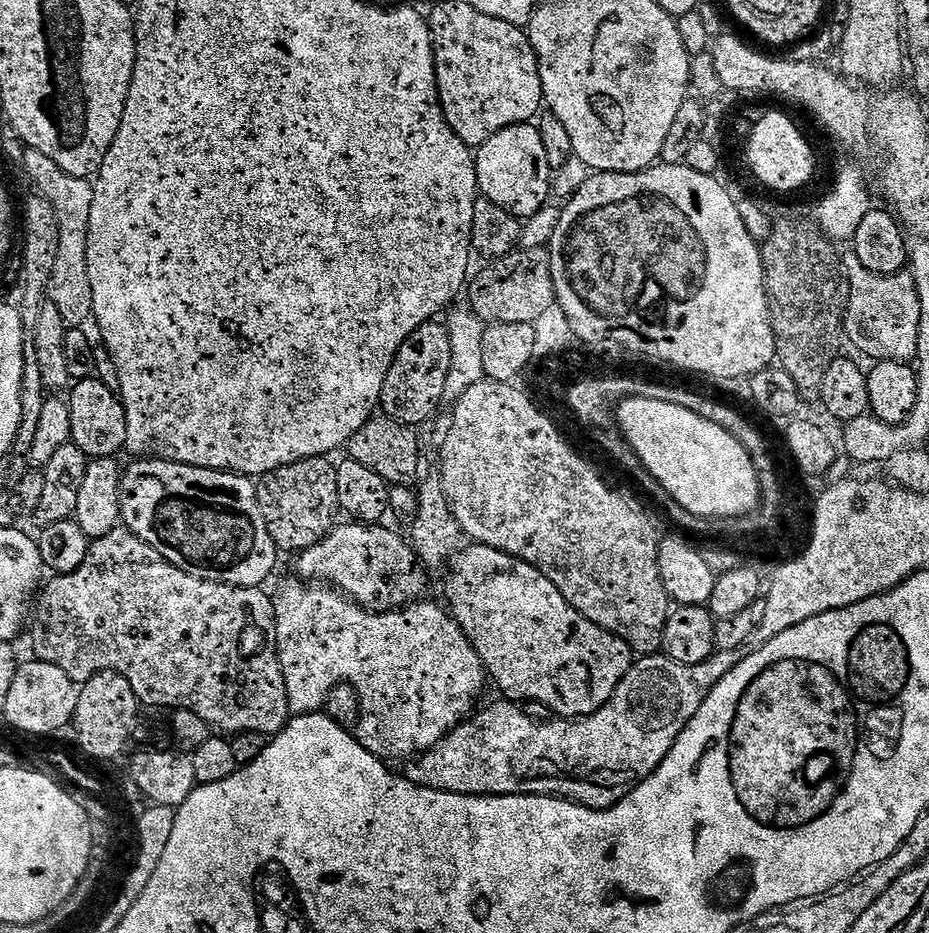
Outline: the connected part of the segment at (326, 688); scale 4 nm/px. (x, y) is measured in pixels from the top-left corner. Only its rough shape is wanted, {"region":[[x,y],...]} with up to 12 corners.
{"region":[[300,596],[300,713],[352,684],[385,762],[473,715],[484,664],[447,607]]}

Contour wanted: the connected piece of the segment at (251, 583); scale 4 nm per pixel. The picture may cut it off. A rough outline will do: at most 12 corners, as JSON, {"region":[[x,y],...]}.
{"region":[[136,458],[123,527],[194,578],[260,588],[247,476]]}

